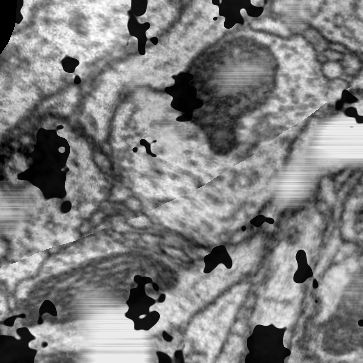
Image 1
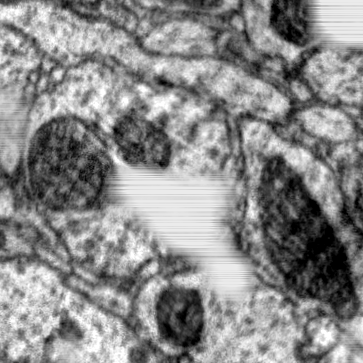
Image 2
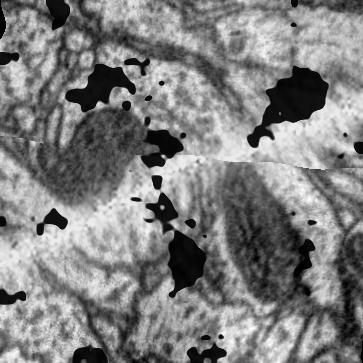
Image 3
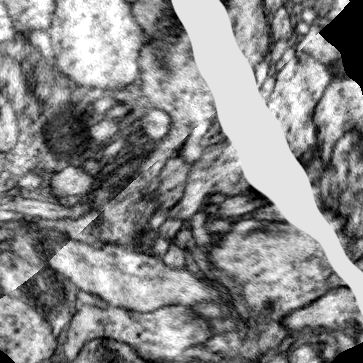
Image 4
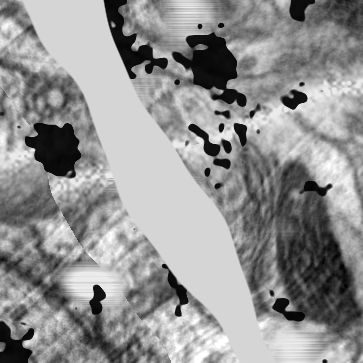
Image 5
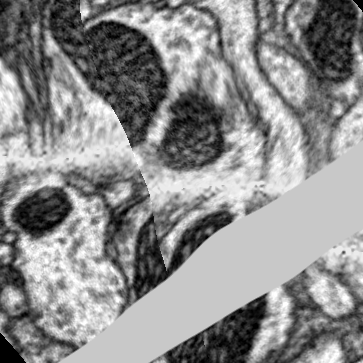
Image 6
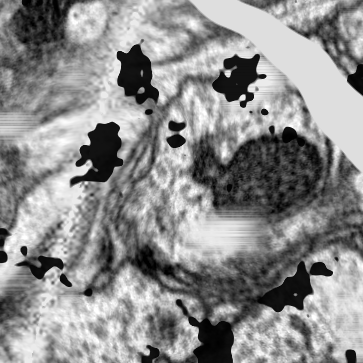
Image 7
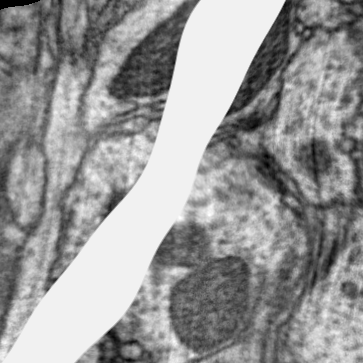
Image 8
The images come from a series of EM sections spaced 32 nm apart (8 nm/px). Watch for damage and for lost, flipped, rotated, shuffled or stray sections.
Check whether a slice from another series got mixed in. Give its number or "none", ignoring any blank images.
4

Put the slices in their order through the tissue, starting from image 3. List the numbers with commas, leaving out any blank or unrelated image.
3, 1, 5, 7, 8, 2, 6

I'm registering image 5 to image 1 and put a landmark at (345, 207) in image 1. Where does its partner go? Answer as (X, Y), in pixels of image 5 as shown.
(213, 21)

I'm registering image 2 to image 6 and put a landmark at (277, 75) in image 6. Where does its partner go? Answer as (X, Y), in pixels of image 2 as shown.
(165, 45)

